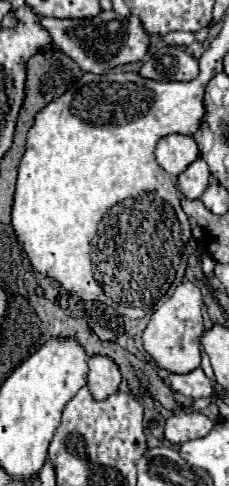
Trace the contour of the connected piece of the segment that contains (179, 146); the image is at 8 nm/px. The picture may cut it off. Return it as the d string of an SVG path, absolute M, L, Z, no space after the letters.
M171 134L159 140L155 148L157 164L171 176L179 176L193 160L199 158L199 148L191 136Z

